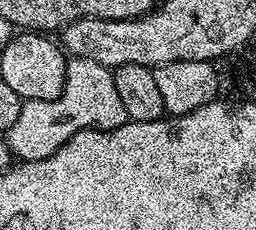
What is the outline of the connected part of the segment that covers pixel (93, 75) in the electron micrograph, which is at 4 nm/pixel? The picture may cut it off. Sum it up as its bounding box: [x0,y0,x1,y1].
[24,57,129,156]

